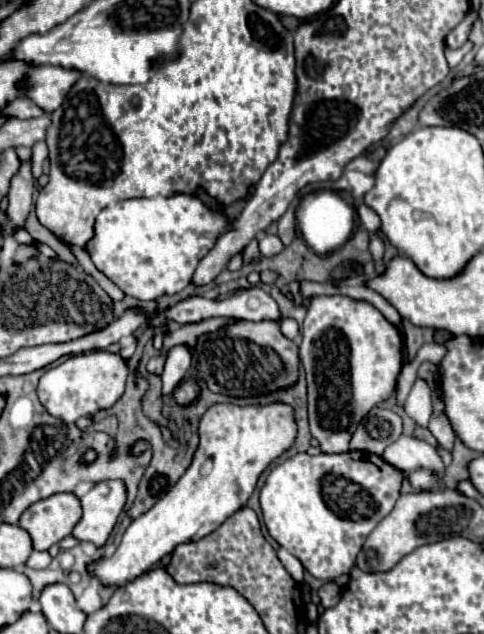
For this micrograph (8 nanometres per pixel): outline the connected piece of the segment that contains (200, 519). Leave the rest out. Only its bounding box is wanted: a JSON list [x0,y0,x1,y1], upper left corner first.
[88,402,298,586]

